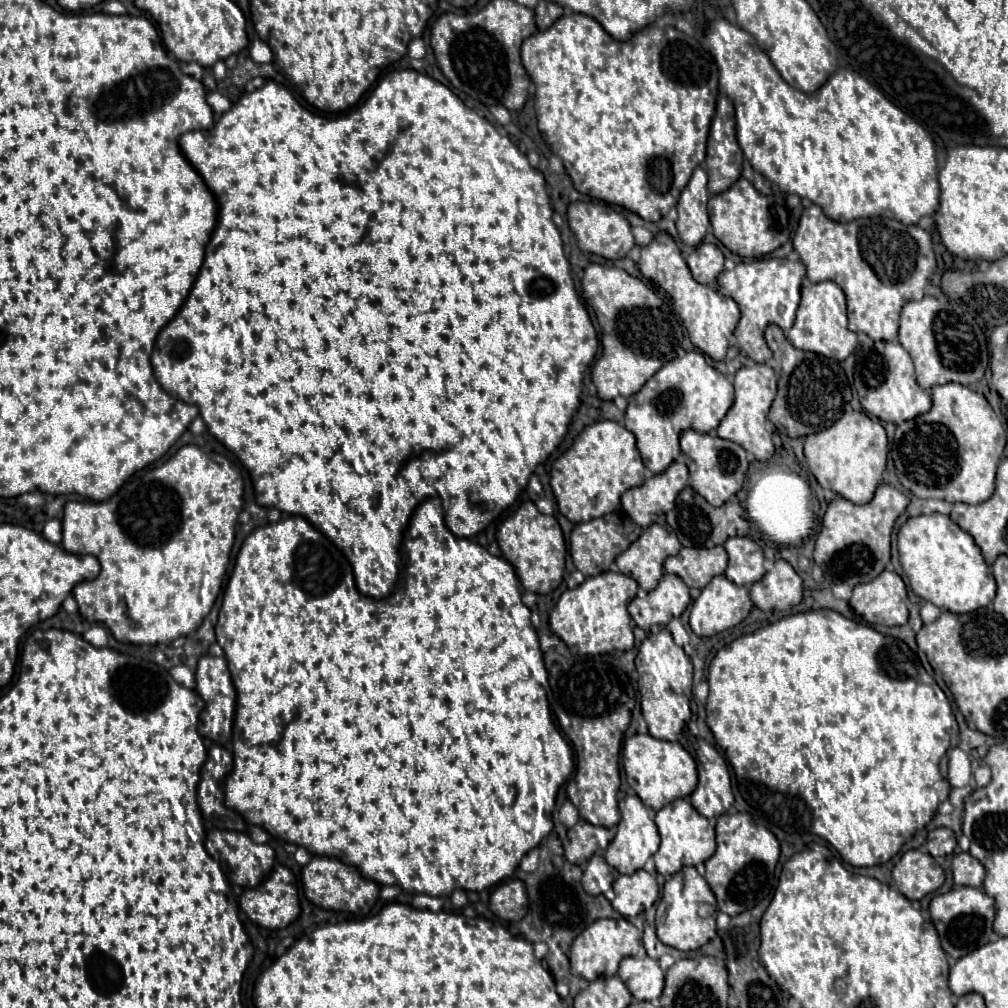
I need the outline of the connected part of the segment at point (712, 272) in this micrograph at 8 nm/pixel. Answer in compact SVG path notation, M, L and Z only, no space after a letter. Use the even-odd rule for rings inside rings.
M700 244L688 256L688 268L696 282L712 286L718 274L724 270L724 254L716 244Z

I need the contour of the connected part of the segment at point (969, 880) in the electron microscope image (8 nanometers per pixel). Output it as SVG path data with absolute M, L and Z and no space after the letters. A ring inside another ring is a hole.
M960 852L952 860L952 874L954 874L956 886L980 888L982 882L984 882L986 870L974 856L970 856L968 852Z

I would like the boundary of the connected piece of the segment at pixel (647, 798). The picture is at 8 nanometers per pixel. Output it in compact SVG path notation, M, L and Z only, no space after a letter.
M636 734L626 740L622 754L628 784L636 790L640 800L656 812L672 800L688 798L692 794L692 788L696 788L696 760L680 742L666 742L656 740L650 734Z

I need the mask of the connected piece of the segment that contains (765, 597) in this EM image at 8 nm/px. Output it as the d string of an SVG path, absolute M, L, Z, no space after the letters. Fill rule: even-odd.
M778 560L762 580L750 586L750 598L764 612L788 610L802 602L802 578L788 562Z

